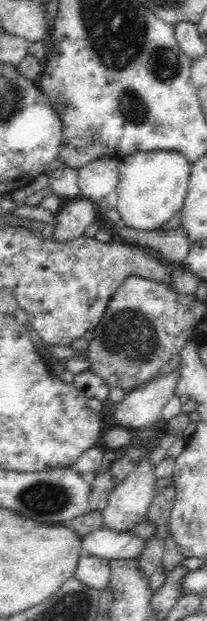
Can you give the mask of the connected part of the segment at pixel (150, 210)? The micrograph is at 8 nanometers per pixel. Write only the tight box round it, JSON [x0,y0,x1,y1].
[112,150,191,230]

